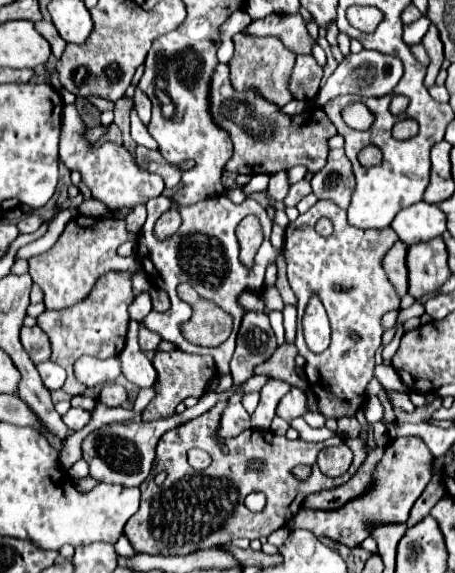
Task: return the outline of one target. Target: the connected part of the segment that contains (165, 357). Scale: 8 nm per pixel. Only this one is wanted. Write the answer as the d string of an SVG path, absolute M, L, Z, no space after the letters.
M167 351L167 353L155 353L151 363L159 375L159 381L155 381L155 387L153 387L155 397L141 413L143 421L169 417L171 413L175 413L175 407L181 401L185 401L187 397L197 397L197 399L203 397L207 383L213 379L213 375L217 377L217 367L213 369L213 359L203 357L203 355L189 355L183 351Z

